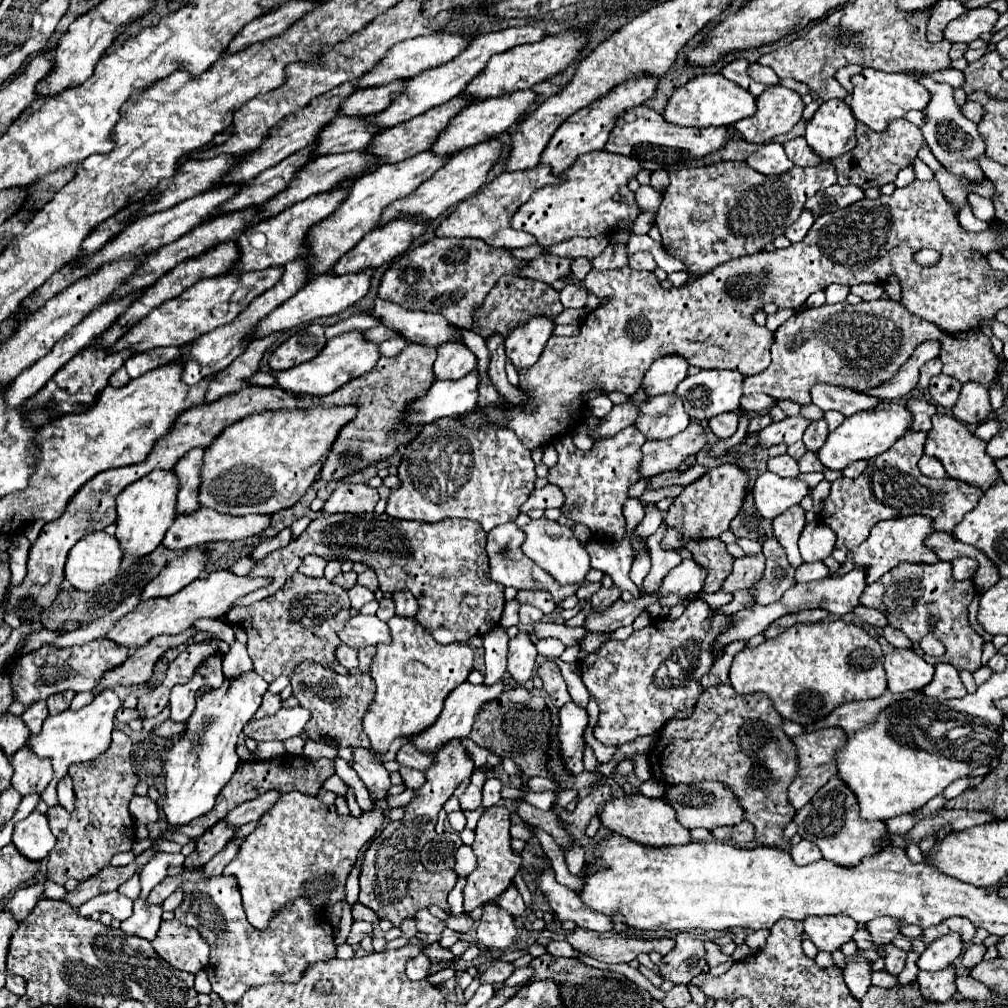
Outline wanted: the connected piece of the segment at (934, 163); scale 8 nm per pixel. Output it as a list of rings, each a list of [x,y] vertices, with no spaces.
[[[922,145],[922,149],[918,151],[918,157],[932,169],[932,171],[938,171],[940,169],[940,163],[938,163],[938,159],[932,155],[932,151],[926,147],[926,145]]]

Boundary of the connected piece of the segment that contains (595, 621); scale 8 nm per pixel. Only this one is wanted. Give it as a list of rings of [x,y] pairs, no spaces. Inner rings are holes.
[[[642,595],[640,599],[632,599],[628,603],[618,599],[606,611],[590,611],[582,627],[588,633],[612,633],[624,625],[632,625],[636,615],[640,615],[650,603],[658,603],[656,595]]]

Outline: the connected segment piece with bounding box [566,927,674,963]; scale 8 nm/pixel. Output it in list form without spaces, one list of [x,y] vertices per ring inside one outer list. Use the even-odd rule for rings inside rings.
[[[576,927],[572,933],[568,933],[566,941],[578,953],[584,953],[584,955],[594,957],[604,963],[630,963],[632,959],[636,959],[638,953],[658,951],[660,955],[666,955],[668,951],[674,949],[674,935],[646,941],[646,939],[628,937],[626,933],[598,935],[594,931],[586,931],[580,927]]]

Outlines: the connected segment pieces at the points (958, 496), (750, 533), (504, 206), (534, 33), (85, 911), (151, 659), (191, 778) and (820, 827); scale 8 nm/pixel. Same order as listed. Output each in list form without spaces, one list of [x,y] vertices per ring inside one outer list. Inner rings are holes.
[[[906,431],[888,451],[876,459],[870,459],[862,475],[856,479],[842,477],[832,483],[832,491],[824,501],[822,521],[838,535],[836,547],[832,551],[832,557],[838,563],[844,563],[848,551],[866,541],[870,529],[882,519],[894,519],[900,513],[906,513],[906,517],[924,515],[932,519],[932,529],[950,533],[962,521],[962,517],[978,505],[984,493],[980,487],[950,477],[930,479],[920,473],[918,459],[924,453],[924,441],[926,433]]]
[[[752,491],[746,493],[738,515],[730,523],[730,529],[736,537],[748,537],[748,539],[754,539],[758,543],[764,543],[766,539],[772,537],[772,521],[758,515],[758,511],[754,507]]]
[[[536,165],[534,169],[526,169],[526,171],[512,171],[512,173],[504,171],[494,181],[480,187],[478,193],[474,193],[472,197],[468,197],[462,203],[458,203],[454,213],[448,215],[438,225],[436,235],[438,237],[458,237],[458,239],[472,237],[472,239],[482,239],[490,247],[506,247],[506,249],[532,245],[534,237],[520,233],[520,231],[514,231],[510,227],[510,219],[516,213],[516,209],[530,199],[530,195],[534,191],[538,191],[544,185],[558,183],[558,181],[560,181],[560,177],[554,177],[550,167],[546,167],[546,165]]]
[[[524,25],[524,27],[508,27],[508,29],[502,29],[502,31],[496,31],[496,33],[484,33],[484,35],[476,35],[470,45],[466,47],[466,51],[462,51],[458,57],[454,57],[450,63],[444,63],[442,67],[434,67],[430,71],[424,71],[422,75],[416,75],[414,79],[408,79],[404,89],[396,95],[396,99],[392,99],[392,103],[372,115],[372,123],[376,123],[378,127],[382,129],[388,129],[388,127],[394,127],[398,123],[404,123],[416,115],[422,115],[424,111],[432,109],[432,107],[438,107],[446,101],[450,101],[452,97],[460,95],[466,85],[470,83],[470,79],[474,79],[488,63],[488,59],[496,53],[504,53],[516,45],[522,45],[522,43],[536,43],[540,41],[544,35],[542,35],[542,29],[540,27],[532,27],[532,25]]]
[[[118,891],[112,893],[102,893],[94,899],[90,899],[88,903],[84,903],[82,907],[76,909],[80,915],[84,917],[92,917],[92,915],[102,915],[102,913],[110,913],[114,919],[124,921],[130,913],[132,913],[132,899],[120,895]]]
[[[190,627],[182,635],[158,635],[148,645],[136,649],[122,667],[116,667],[114,671],[108,671],[102,677],[102,683],[98,683],[98,689],[110,689],[116,685],[142,685],[152,677],[152,669],[156,661],[172,647],[184,645],[190,637],[196,635],[196,629]]]
[[[246,671],[238,677],[224,677],[218,689],[208,689],[196,697],[196,709],[186,721],[180,739],[170,747],[166,757],[166,797],[162,803],[164,819],[170,827],[182,827],[206,815],[238,769],[236,743],[244,723],[252,719],[266,693],[266,681],[256,671]]]
[[[832,777],[824,787],[816,791],[814,799],[810,799],[806,807],[796,811],[794,823],[798,825],[798,833],[802,835],[802,839],[812,841],[820,847],[824,859],[846,867],[858,863],[866,855],[876,853],[880,847],[876,847],[874,841],[880,837],[888,837],[886,823],[860,819],[858,801],[854,799],[854,793],[838,777]]]

